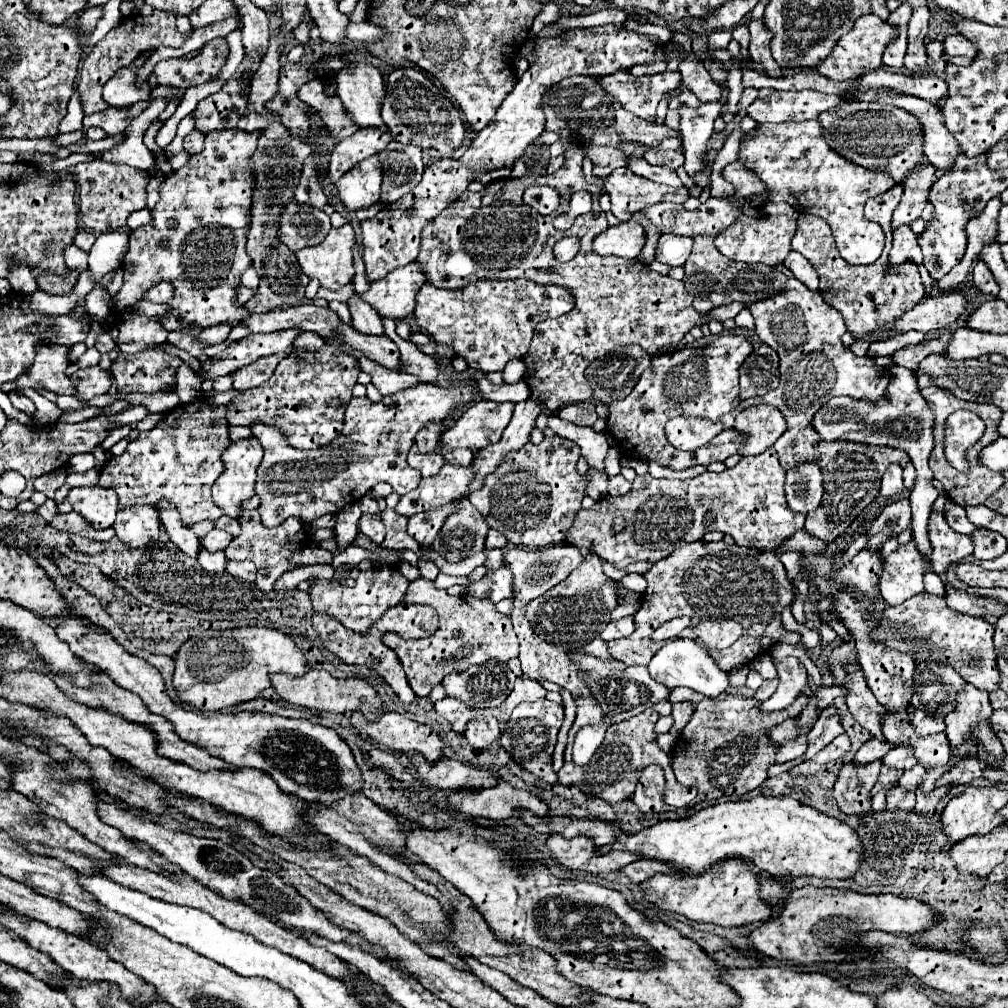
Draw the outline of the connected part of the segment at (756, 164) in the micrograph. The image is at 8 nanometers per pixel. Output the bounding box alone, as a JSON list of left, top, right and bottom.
[738,120,894,264]

